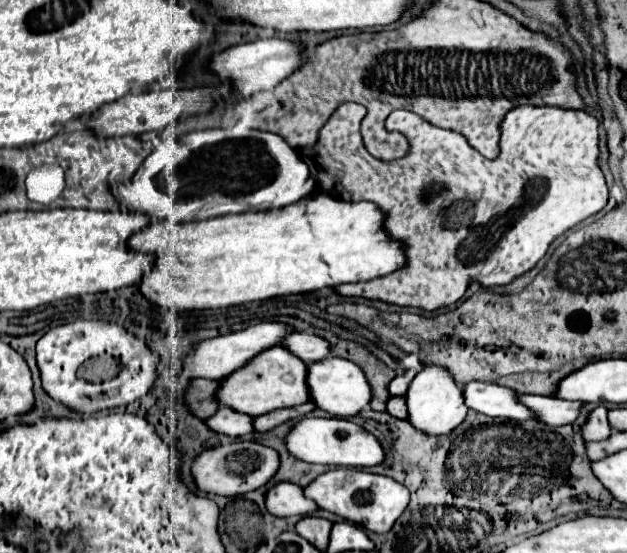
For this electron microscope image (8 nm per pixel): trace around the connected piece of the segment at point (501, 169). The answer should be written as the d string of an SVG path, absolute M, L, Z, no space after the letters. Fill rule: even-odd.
M343 102L319 130L319 138L313 144L315 162L331 180L319 182L317 190L339 200L367 200L379 206L387 214L383 220L385 230L391 238L405 242L407 246L407 266L395 274L369 282L337 286L335 292L345 298L383 300L387 304L421 308L425 312L447 308L465 294L471 280L479 282L483 288L505 286L517 276L529 272L545 256L549 244L557 236L597 214L607 204L607 184L597 166L599 122L583 110L531 105L513 108L500 125L500 153L495 160L487 160L467 146L467 140L461 134L431 126L409 110L395 110L385 120L385 128L401 132L409 140L411 150L405 158L391 162L375 160L365 150L360 126L366 113L363 105ZM433 182L441 184L441 190L433 196L425 196Z

